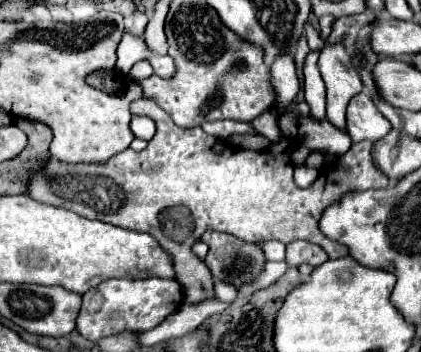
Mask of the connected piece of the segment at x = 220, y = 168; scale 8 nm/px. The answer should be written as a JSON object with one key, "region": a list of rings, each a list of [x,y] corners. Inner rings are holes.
{"region":[[[142,98],[133,101],[130,104],[130,112],[131,114],[147,116],[157,125],[155,137],[149,141],[149,145],[143,151],[137,153],[133,149],[127,149],[127,151],[115,155],[115,159],[111,159],[111,163],[91,163],[91,165],[89,163],[87,165],[69,165],[69,163],[59,163],[57,159],[51,159],[47,163],[47,171],[43,167],[33,173],[27,195],[31,195],[35,201],[43,201],[47,205],[55,205],[55,207],[63,207],[73,213],[79,213],[81,217],[107,221],[107,223],[123,227],[123,229],[145,231],[145,233],[153,235],[165,247],[165,251],[169,251],[175,257],[176,280],[181,285],[183,297],[185,297],[183,303],[201,303],[205,299],[215,297],[214,282],[210,271],[207,271],[207,267],[203,267],[203,261],[191,251],[191,245],[207,229],[209,231],[225,231],[225,233],[231,233],[239,239],[247,239],[251,243],[263,243],[263,241],[271,241],[271,239],[291,243],[297,239],[305,239],[309,243],[321,245],[327,251],[329,259],[339,259],[339,257],[345,257],[349,253],[349,249],[337,241],[327,239],[319,231],[321,213],[329,205],[337,203],[345,193],[389,187],[387,177],[371,161],[371,145],[373,145],[371,141],[353,143],[347,153],[339,156],[338,167],[331,164],[321,169],[324,171],[319,173],[319,177],[315,179],[315,183],[311,187],[299,189],[293,181],[293,165],[291,165],[293,141],[291,139],[271,143],[267,149],[267,155],[265,155],[265,151],[245,151],[239,147],[231,147],[225,141],[221,143],[213,135],[207,135],[201,127],[193,127],[193,129],[177,127],[173,123],[173,119],[150,99]],[[177,205],[187,207],[191,211],[193,221],[195,221],[195,229],[191,231],[187,241],[183,241],[183,245],[167,239],[163,235],[161,223],[159,223],[159,213],[163,209],[177,207]]]}

